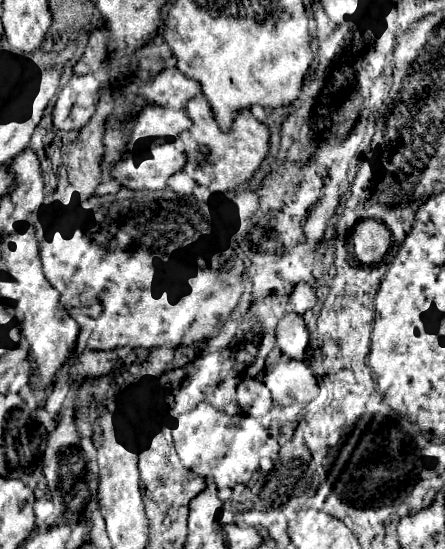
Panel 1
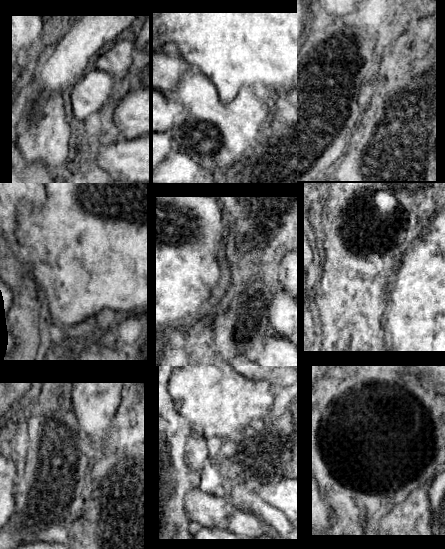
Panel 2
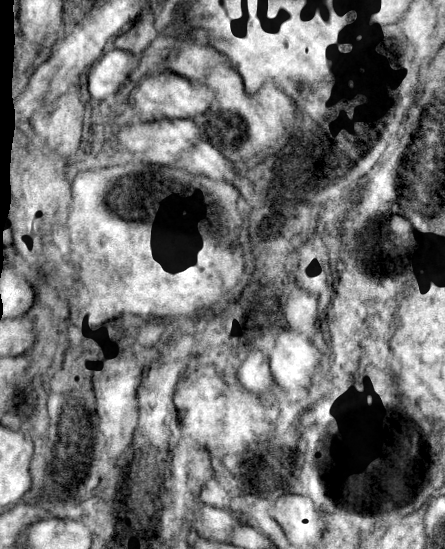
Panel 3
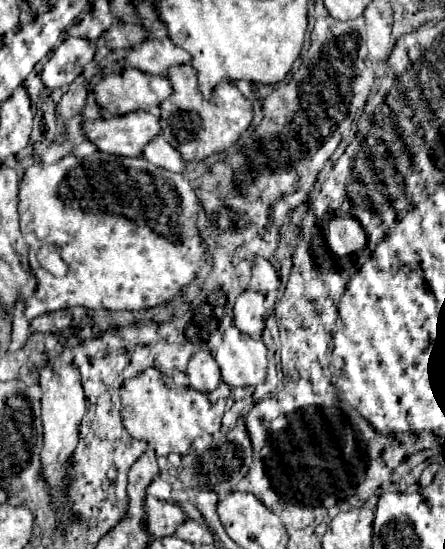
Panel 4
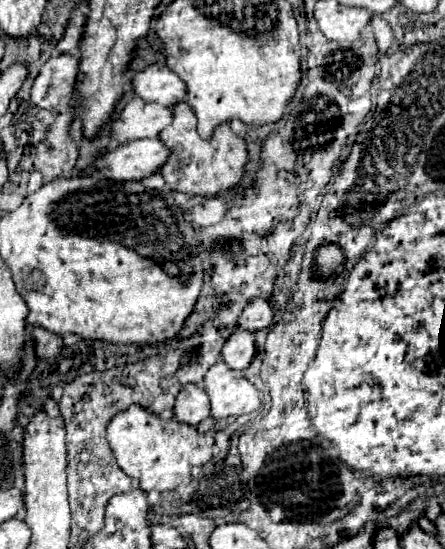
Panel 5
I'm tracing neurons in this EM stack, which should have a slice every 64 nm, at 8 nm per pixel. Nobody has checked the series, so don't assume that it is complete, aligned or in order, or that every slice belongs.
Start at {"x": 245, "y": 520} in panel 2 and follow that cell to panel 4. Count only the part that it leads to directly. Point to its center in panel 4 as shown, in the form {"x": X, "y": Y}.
{"x": 199, "y": 536}

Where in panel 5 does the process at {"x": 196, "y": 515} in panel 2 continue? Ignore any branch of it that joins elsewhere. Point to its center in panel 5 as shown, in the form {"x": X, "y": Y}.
{"x": 166, "y": 540}

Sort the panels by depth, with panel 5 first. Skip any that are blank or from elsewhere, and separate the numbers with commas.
5, 1, 4, 3, 2

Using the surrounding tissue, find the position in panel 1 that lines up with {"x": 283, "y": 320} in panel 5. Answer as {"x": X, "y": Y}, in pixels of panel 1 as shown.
{"x": 335, "y": 305}

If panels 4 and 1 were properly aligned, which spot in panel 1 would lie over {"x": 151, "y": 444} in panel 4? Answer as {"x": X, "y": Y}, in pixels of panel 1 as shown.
{"x": 208, "y": 472}

